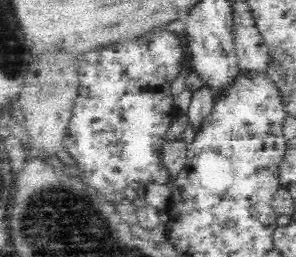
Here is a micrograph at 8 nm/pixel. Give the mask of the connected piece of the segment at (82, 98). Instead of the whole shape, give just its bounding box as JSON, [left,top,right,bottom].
[65,28,183,204]

